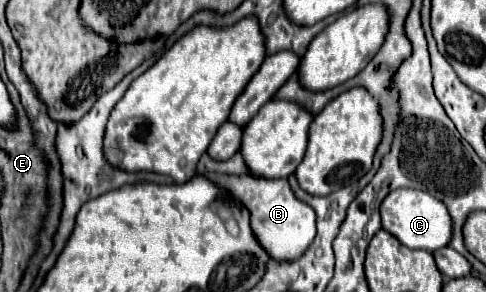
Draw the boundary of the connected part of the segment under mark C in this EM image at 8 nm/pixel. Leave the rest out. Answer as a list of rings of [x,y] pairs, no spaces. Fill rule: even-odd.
[[[396,189],[388,193],[388,197],[382,201],[380,213],[382,213],[382,227],[390,231],[408,249],[424,249],[434,253],[442,247],[448,247],[452,241],[452,217],[448,207],[426,191]]]

